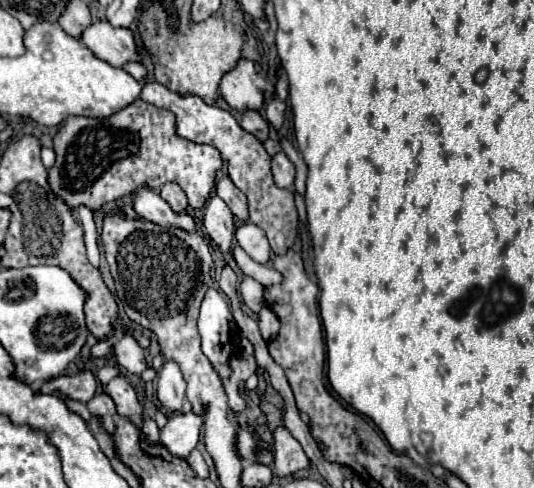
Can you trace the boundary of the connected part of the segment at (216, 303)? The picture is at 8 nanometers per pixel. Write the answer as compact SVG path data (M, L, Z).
M210 289L202 301L198 331L202 337L202 351L214 365L220 377L230 377L230 357L234 355L232 329L234 317L230 303L224 293L218 289Z

